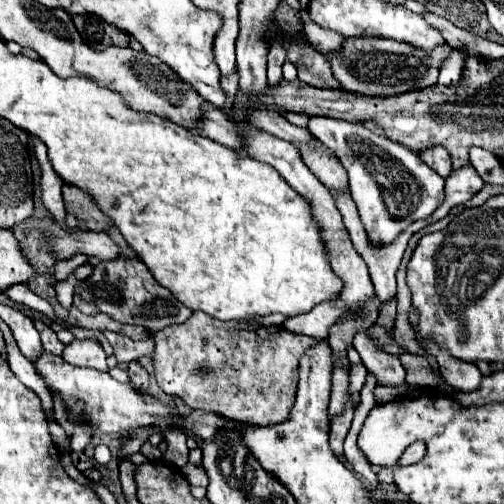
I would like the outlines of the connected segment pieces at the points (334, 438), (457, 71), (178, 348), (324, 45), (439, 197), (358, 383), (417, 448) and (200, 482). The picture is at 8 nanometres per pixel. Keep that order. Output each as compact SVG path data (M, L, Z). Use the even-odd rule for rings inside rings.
M353 402L347 404L347 410L335 420L335 424L331 426L331 432L329 432L329 444L331 444L331 450L335 456L341 456L343 454L343 440L349 432L349 426L351 426L351 420L353 420Z
M455 50L455 52L451 54L449 62L441 68L439 84L443 84L443 86L453 86L453 84L457 84L457 82L461 80L461 60L463 60L461 52Z
M193 312L187 322L167 326L159 332L153 332L151 336L155 348L149 358L153 360L155 380L165 394L181 398L193 410L209 410L223 414L225 418L259 426L279 424L287 418L295 402L299 358L309 346L315 344L315 338L297 336L287 332L285 326L261 326L257 324L257 318L221 322L201 312ZM197 366L209 366L211 372L199 372Z
M301 10L301 18L305 22L305 32L307 32L307 38L309 42L313 44L313 48L317 52L323 52L323 54L331 54L331 52L337 52L341 50L343 42L345 42L345 36L341 36L339 32L333 32L333 30L325 30L317 24L313 24L309 18L307 18L307 10Z
M311 116L307 130L317 140L325 142L325 146L337 154L349 172L349 186L361 222L369 238L381 246L391 244L409 224L431 216L443 204L445 178L441 178L405 146L377 136L361 124L325 116Z
M353 364L351 366L351 392L355 392L357 388L363 386L367 376L367 368L363 364Z
M415 442L413 446L409 446L409 448L403 452L399 464L401 464L401 466L411 466L411 464L417 464L423 456L425 456L425 444L423 444L423 442Z
M187 462L181 472L185 474L185 478L189 480L189 484L193 486L207 486L207 478L205 478L205 470L203 466L193 466L191 462Z

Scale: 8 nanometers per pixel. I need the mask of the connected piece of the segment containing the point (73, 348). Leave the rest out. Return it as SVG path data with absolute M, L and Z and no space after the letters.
M73 340L63 350L63 360L75 366L107 372L106 354L97 340Z

